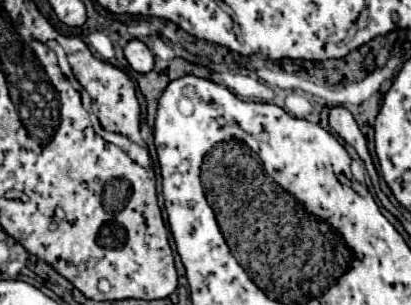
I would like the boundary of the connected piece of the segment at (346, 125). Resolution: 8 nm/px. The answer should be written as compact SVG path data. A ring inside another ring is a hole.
M332 107L328 123L330 123L330 129L334 133L338 133L346 143L350 143L356 149L356 153L360 155L360 159L364 161L364 165L368 169L368 175L370 175L372 183L378 189L378 173L376 173L374 165L372 165L372 159L370 159L370 153L368 153L368 147L366 147L366 139L360 133L360 129L358 129L352 113L348 109L344 109L344 107Z

